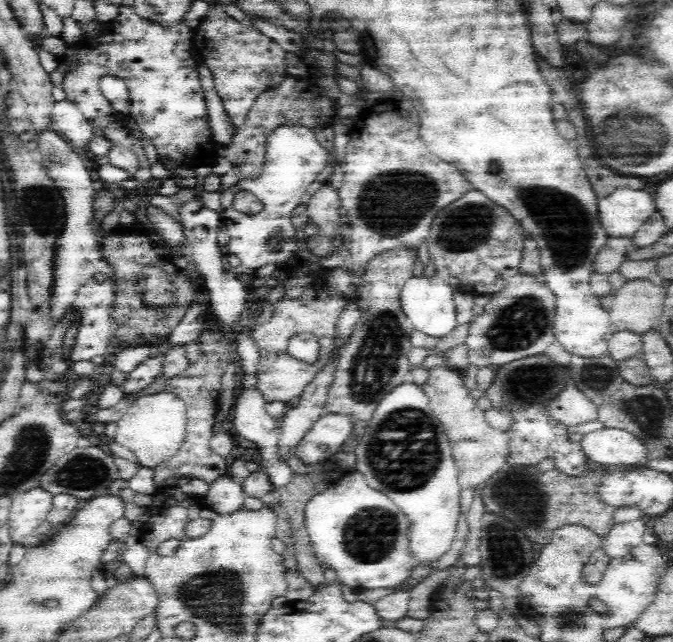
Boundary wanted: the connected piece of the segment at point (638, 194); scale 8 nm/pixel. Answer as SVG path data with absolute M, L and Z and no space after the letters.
M618 188L598 202L598 218L610 238L632 238L656 212L654 198L644 190Z

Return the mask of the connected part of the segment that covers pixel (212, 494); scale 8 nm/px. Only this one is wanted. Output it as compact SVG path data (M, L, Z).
M226 474L226 476L218 476L208 486L208 494L204 496L204 502L208 504L208 508L224 516L240 510L244 504L244 498L246 498L244 486L240 486L238 482L232 480L230 474Z

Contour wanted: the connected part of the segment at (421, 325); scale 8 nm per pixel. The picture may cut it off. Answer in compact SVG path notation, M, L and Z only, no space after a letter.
M438 276L412 278L402 292L402 310L404 310L404 316L408 318L408 322L412 324L412 330L422 332L434 340L448 338L458 328L454 292L444 282L440 282Z

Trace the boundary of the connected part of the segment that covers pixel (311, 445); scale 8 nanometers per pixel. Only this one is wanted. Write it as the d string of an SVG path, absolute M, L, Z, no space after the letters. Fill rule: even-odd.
M324 414L310 432L300 440L298 456L304 464L318 464L330 460L342 444L354 434L356 422L348 414Z

